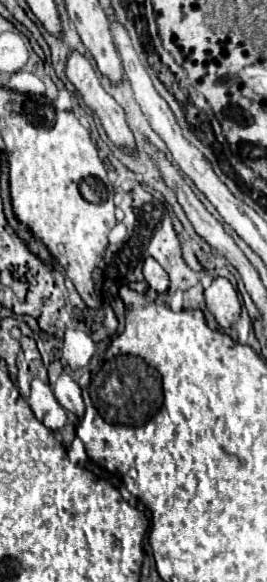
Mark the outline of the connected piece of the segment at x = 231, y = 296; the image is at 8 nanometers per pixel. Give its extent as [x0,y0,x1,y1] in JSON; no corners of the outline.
[204,277,240,329]

